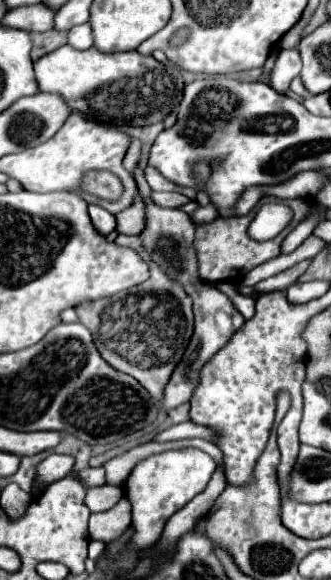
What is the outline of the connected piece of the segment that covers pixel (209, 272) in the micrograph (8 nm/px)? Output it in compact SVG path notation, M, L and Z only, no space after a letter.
M292 199L288 201L290 203L290 209L294 211L294 217L290 221L290 225L274 239L270 241L254 241L248 237L246 229L250 225L250 221L254 219L254 213L258 211L252 209L248 215L242 215L242 217L232 217L232 219L214 219L212 223L208 225L196 225L196 239L194 239L194 247L198 251L198 265L200 265L200 275L204 277L204 281L210 281L210 283L218 283L218 281L240 281L250 269L274 259L280 255L280 245L284 241L284 237L292 231L292 227L296 227L298 221L302 221L308 211L310 211L310 201L306 199Z

